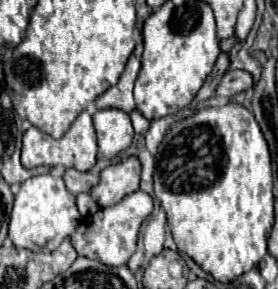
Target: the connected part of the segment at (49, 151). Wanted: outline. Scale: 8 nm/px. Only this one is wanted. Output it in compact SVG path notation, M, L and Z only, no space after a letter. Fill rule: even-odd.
M82 111L76 117L76 121L72 123L72 127L68 129L68 133L62 139L54 139L36 127L30 127L22 137L22 165L28 169L38 167L38 165L48 165L48 167L64 165L66 169L74 167L78 171L88 171L90 167L94 167L96 155L98 155L96 133L94 133L94 125L92 125L92 115L88 111Z

